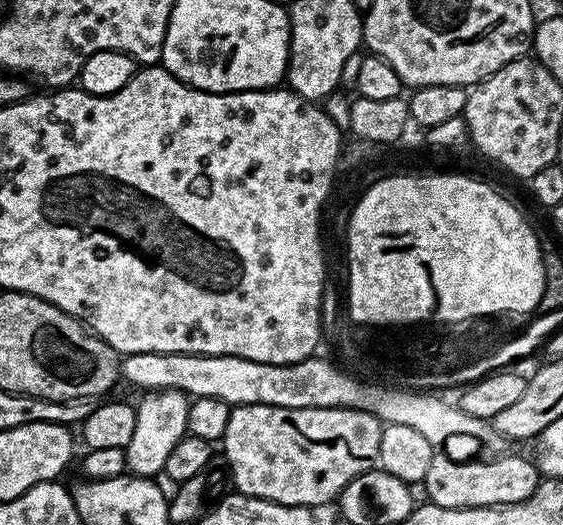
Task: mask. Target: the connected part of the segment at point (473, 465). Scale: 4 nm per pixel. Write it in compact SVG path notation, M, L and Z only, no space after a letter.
M440 454L433 455L432 461L430 462L430 470L426 470L426 478L422 482L422 488L425 488L425 490L428 491L427 499L431 501L431 503L442 506L443 508L499 508L502 504L517 504L526 498L530 498L534 494L534 490L540 485L542 473L529 457L527 460L524 456L512 455L513 454L500 454L495 458L488 458L492 460L472 460L469 464L463 464L460 460L451 460L448 456L440 456Z

